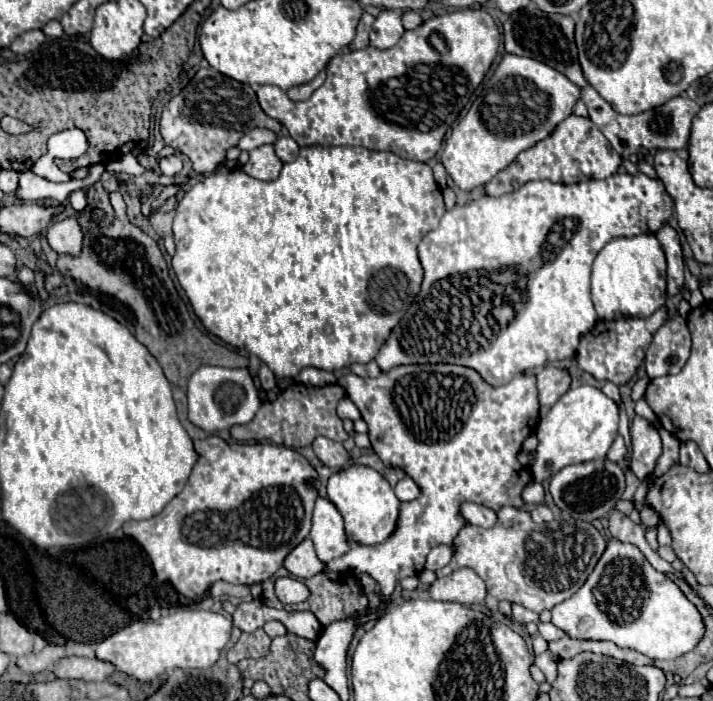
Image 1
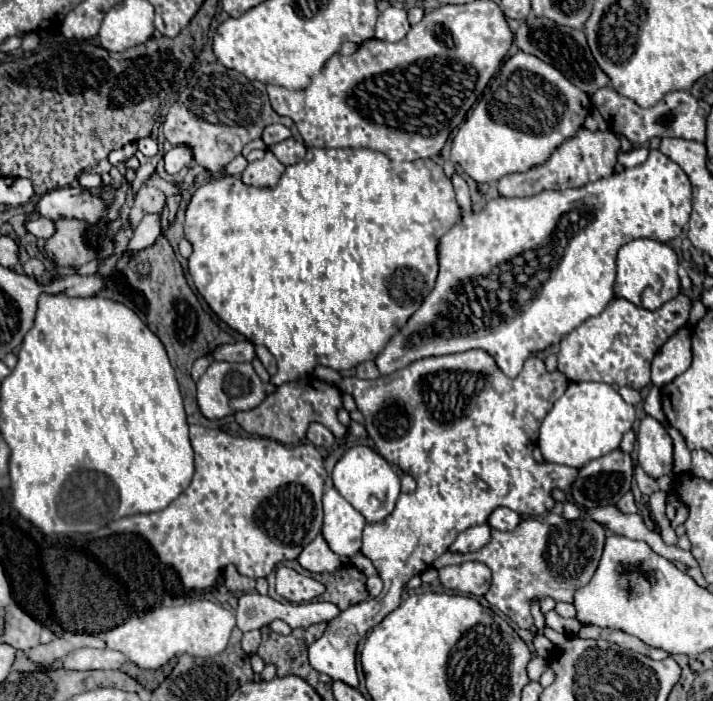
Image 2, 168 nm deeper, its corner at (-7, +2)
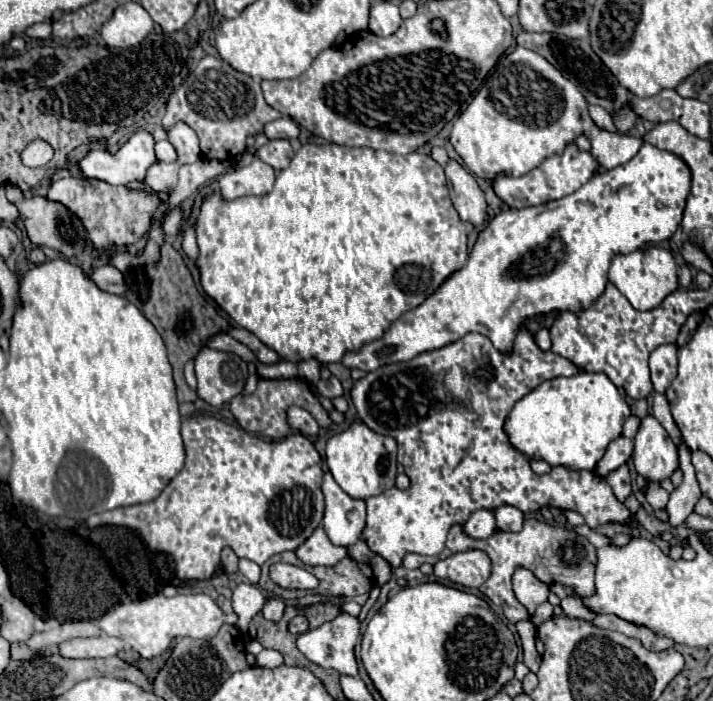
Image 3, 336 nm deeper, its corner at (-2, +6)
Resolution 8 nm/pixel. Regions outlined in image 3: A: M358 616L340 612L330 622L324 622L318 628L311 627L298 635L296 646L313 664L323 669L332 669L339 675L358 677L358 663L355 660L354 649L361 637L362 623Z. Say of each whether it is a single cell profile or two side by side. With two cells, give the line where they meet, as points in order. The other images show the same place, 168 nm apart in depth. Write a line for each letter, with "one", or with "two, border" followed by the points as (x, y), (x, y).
A: one

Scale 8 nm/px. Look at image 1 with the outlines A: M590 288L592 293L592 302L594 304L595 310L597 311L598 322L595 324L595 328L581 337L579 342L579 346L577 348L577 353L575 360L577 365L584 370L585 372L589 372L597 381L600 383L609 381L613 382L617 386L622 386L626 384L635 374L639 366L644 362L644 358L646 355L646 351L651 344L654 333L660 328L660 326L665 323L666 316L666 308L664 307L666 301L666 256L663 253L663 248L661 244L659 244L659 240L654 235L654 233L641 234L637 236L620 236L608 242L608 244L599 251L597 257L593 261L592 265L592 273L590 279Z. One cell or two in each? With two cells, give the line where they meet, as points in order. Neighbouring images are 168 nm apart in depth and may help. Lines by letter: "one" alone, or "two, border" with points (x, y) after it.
A: two, border (663, 307), (645, 317), (635, 316), (614, 320), (599, 320)

